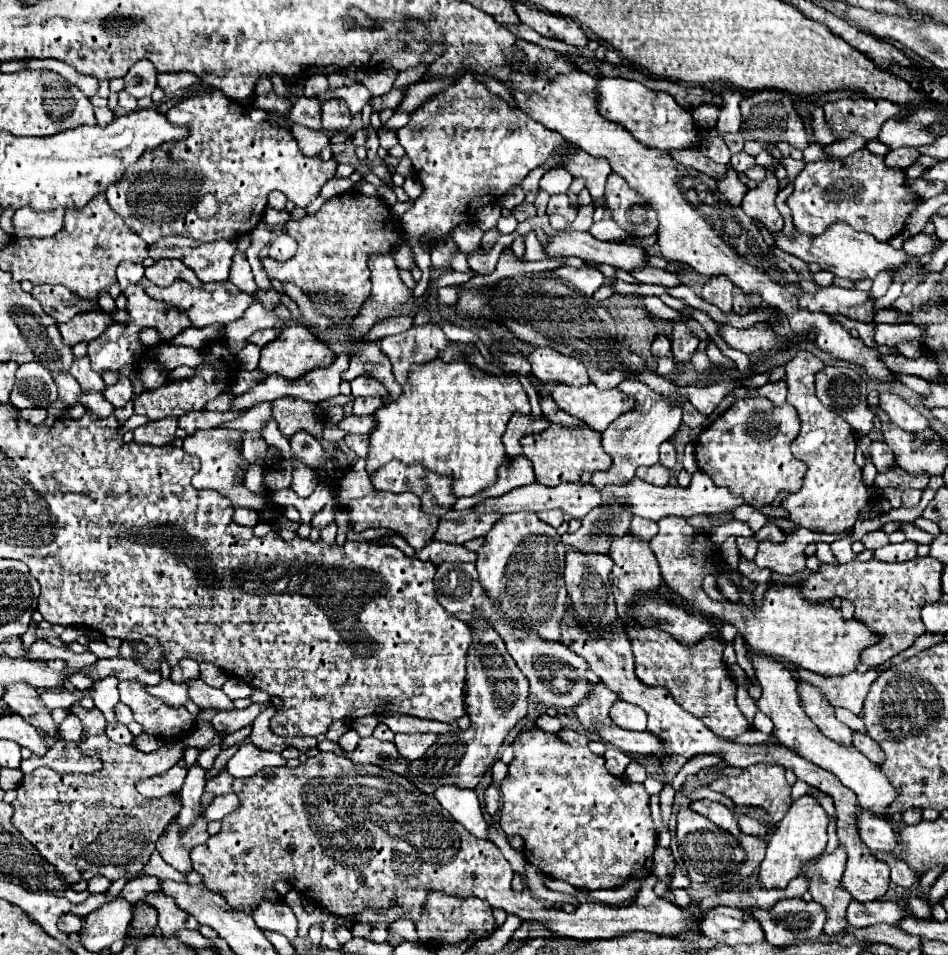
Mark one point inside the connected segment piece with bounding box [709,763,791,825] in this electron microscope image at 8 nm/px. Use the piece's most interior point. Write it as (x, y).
(764, 785)

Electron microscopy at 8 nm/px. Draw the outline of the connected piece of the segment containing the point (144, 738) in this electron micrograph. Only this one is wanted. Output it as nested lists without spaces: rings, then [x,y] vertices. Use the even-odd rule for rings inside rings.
[[[143,733],[143,735],[139,735],[139,737],[133,739],[133,747],[137,747],[139,751],[145,751],[145,753],[147,751],[155,751],[159,747],[159,739]]]

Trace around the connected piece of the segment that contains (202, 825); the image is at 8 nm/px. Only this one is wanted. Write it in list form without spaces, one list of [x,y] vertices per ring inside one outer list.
[[[203,793],[201,797],[201,815],[199,819],[183,829],[177,819],[173,819],[167,829],[161,833],[161,837],[157,839],[157,851],[161,853],[163,861],[169,863],[171,867],[177,867],[177,871],[181,871],[183,875],[187,875],[191,871],[191,849],[195,845],[201,845],[209,839],[209,833],[207,833],[207,819],[205,819],[205,809],[213,803],[215,795],[213,793]]]

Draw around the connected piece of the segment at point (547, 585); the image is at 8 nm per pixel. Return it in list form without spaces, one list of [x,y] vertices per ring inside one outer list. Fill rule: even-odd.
[[[535,513],[503,515],[487,533],[477,555],[479,559],[475,565],[479,571],[479,583],[487,599],[511,619],[515,627],[537,631],[543,639],[559,639],[559,623],[569,605],[563,581],[565,547],[559,533],[551,525],[539,521]]]

